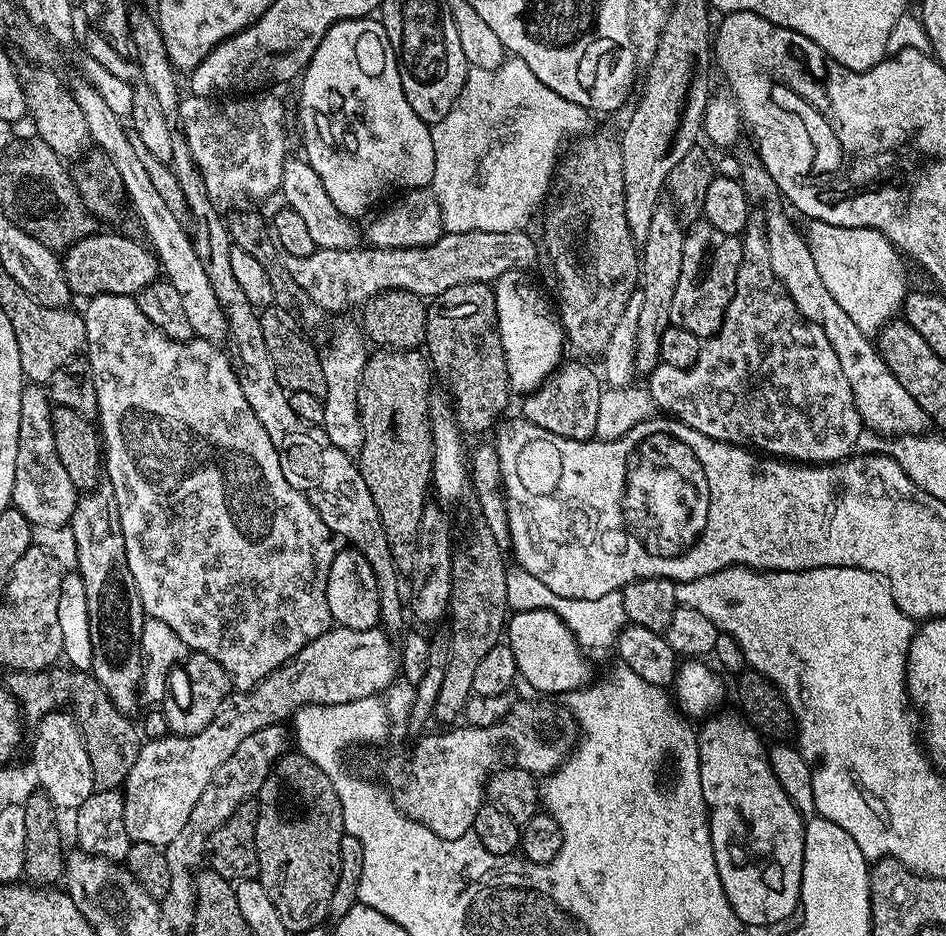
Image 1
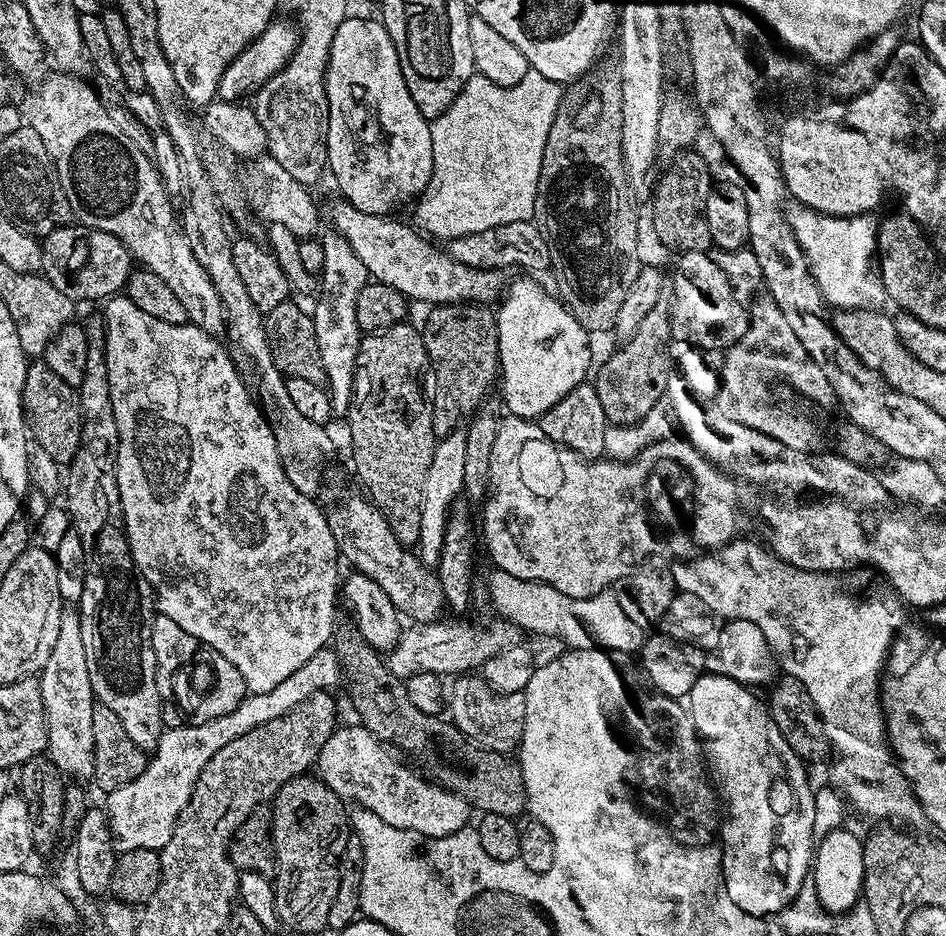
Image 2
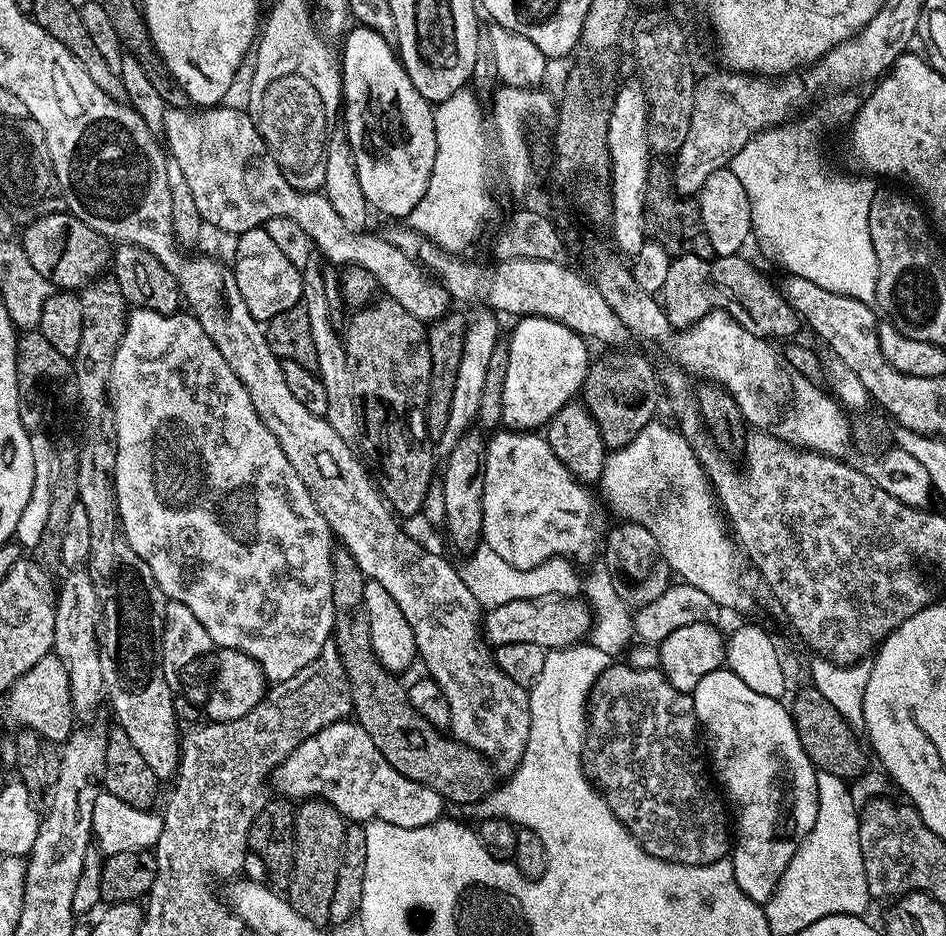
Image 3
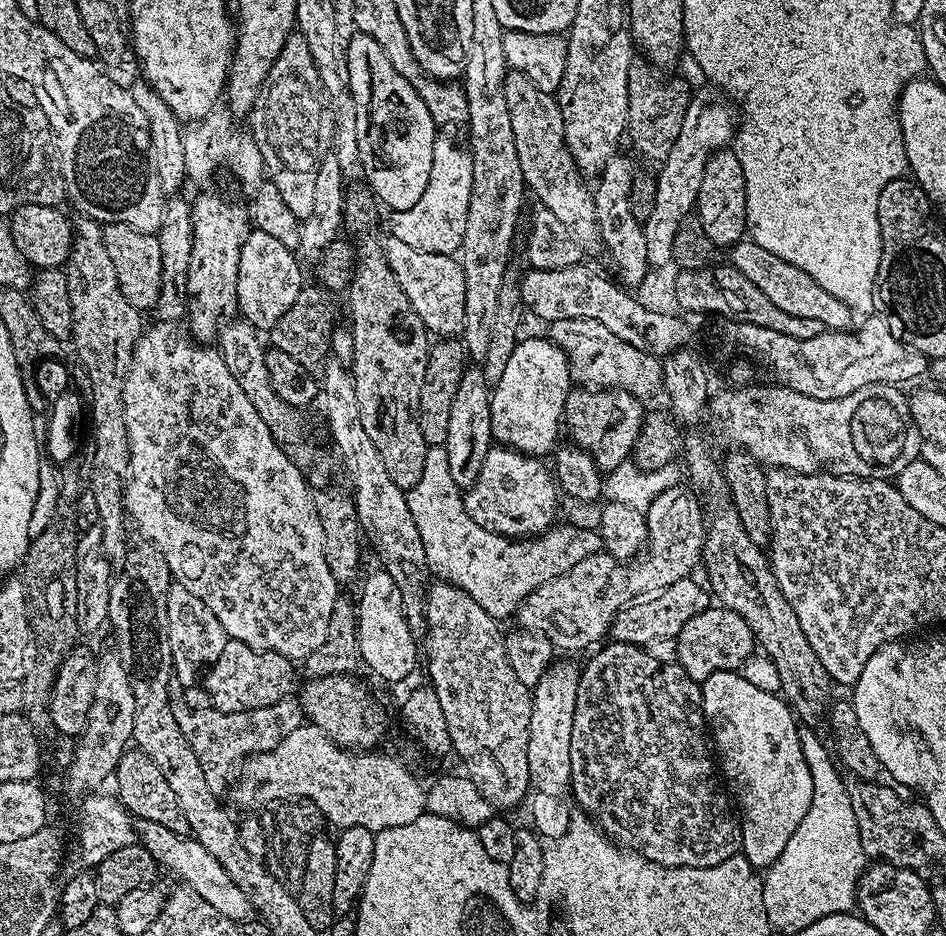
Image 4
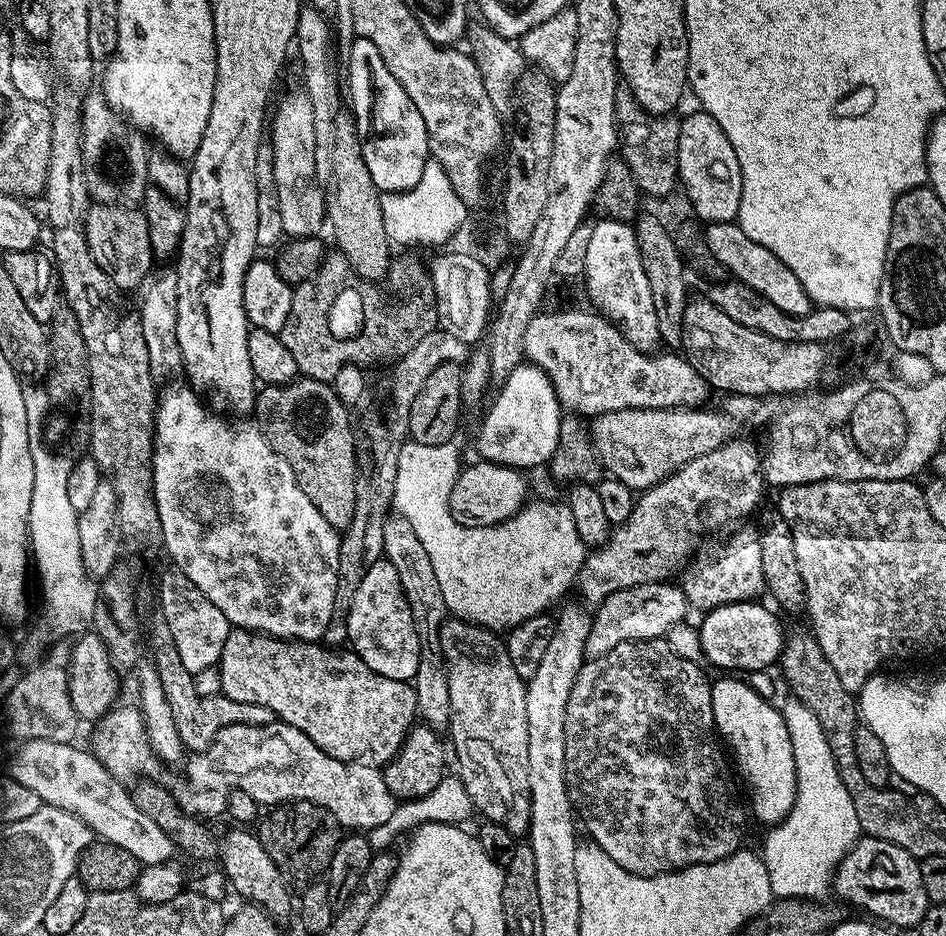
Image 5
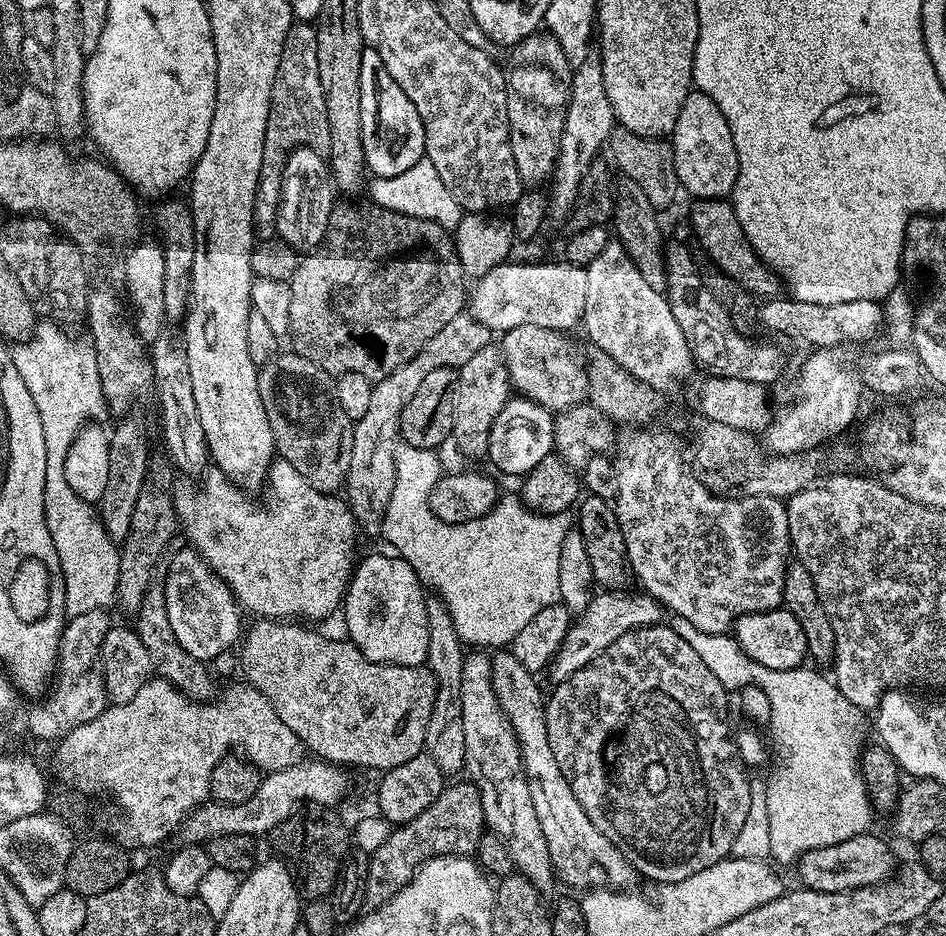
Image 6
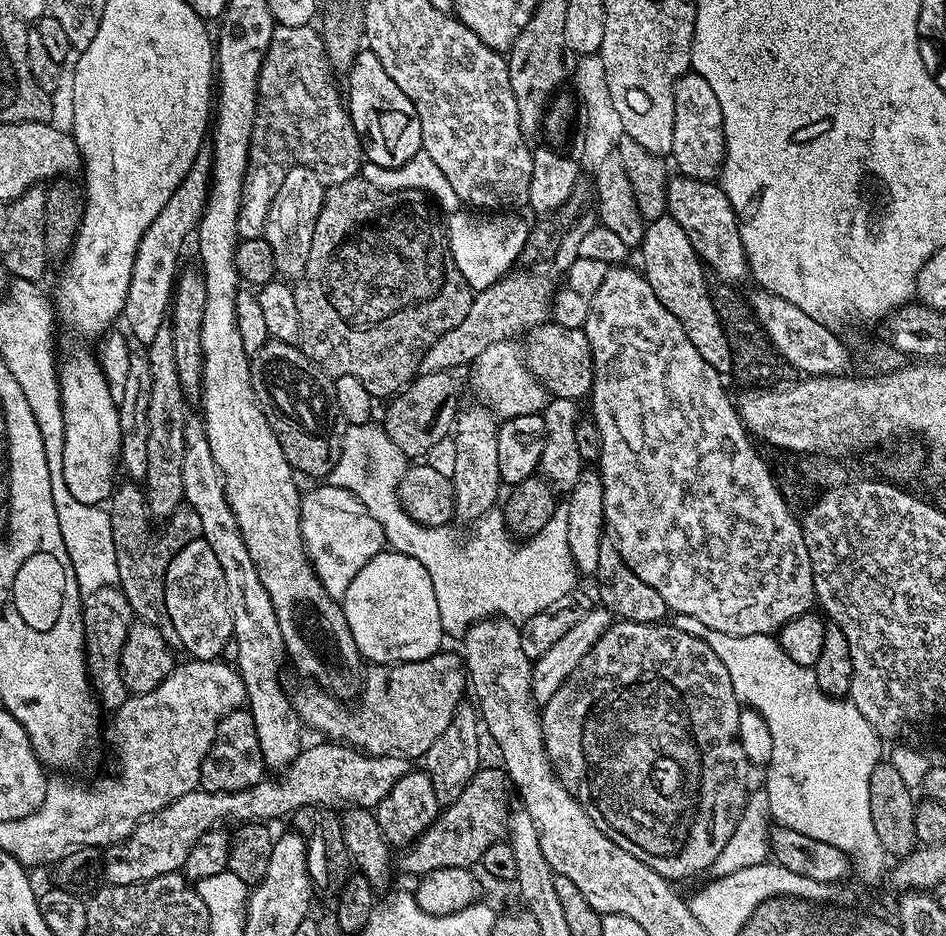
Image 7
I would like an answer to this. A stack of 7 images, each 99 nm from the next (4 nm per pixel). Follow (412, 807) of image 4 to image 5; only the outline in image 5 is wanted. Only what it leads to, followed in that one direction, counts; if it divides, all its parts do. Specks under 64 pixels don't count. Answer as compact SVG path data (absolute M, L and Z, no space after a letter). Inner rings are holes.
M273 722L270 724L231 724L216 736L216 743L210 750L201 751L187 761L188 785L178 792L181 808L185 813L197 818L224 816L231 792L248 792L260 806L283 806L297 800L308 800L317 808L324 808L328 815L344 830L370 830L382 826L394 814L398 803L386 786L384 773L379 767L370 764L344 764L341 760L330 758L302 730L293 724Z

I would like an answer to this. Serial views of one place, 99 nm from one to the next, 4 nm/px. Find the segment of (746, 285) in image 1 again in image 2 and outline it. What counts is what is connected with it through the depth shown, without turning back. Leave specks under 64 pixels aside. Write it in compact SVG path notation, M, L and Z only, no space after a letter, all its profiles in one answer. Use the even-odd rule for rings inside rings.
M760 294L750 305L752 313L748 316L748 329L728 348L724 356L724 365L719 365L720 404L723 415L731 416L734 422L762 430L770 438L790 446L793 450L814 452L821 447L820 428L812 420L799 416L796 412L787 412L784 408L775 408L768 397L768 383L771 380L785 380L794 391L816 404L832 404L836 399L830 386L830 378L822 372L822 366L806 352L806 346L798 342L794 330L786 322L782 310L778 310L771 296Z

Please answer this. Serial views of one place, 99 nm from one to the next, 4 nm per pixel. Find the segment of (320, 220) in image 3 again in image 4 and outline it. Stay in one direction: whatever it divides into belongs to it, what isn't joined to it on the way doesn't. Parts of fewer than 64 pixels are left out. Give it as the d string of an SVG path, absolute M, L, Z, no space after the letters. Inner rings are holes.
M214 110L183 131L187 179L191 183L206 182L214 172L226 166L244 185L252 186L251 188L259 187L266 174L261 151L251 140L245 140L240 146L232 140L232 130L228 127L228 120L230 121L230 116L227 111ZM393 236L387 239L383 241L383 245L388 265L394 270L398 284L402 286L424 328L438 338L454 338L461 335L465 324L466 294L465 274L461 261L453 255L416 250Z

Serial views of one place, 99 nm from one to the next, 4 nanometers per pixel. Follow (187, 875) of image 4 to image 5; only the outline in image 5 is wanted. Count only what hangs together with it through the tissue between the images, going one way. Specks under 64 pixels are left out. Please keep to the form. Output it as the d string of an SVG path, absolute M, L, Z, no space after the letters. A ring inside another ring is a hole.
M25 740L19 747L20 749L12 756L11 779L15 783L26 786L26 790L38 794L41 805L66 810L82 818L82 822L86 822L88 828L92 829L101 841L122 846L122 850L134 854L134 858L138 858L141 865L164 864L167 860L173 859L174 845L172 839L166 834L166 830L162 830L158 822L152 821L147 814L142 814L142 810L138 810L138 806L134 806L131 791L112 776L110 770L106 770L104 763L87 747L86 749L76 748L75 743L48 740Z

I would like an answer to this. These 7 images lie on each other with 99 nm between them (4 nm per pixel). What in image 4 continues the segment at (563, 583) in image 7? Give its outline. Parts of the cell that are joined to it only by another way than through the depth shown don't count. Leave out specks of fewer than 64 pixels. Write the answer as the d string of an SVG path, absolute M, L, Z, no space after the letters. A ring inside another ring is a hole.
M432 446L426 454L422 478L407 489L410 510L425 544L428 567L445 584L458 586L486 614L511 617L526 597L538 586L566 574L582 558L601 551L600 533L595 527L579 528L576 524L557 523L531 538L499 536L474 522L464 510L462 490L455 484L448 465L445 447Z

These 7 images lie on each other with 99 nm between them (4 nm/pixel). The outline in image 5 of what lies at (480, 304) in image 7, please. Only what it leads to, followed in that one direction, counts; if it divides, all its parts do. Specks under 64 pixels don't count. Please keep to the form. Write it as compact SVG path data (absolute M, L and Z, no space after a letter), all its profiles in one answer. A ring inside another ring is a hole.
M433 330L427 332L405 356L401 356L395 363L396 370L392 374L392 389L388 396L392 405L388 408L388 421L385 424L372 424L368 428L368 436L372 439L372 473L363 477L362 483L356 490L356 505L354 518L350 526L340 537L340 557L338 558L338 590L334 594L335 619L326 630L324 640L329 645L340 646L347 641L348 611L354 602L354 594L362 582L366 570L374 566L384 556L383 527L390 515L396 494L396 475L398 474L398 454L400 445L408 436L408 415L414 398L418 398L418 390L422 390L422 382L438 370L440 364L463 365L468 359L470 344L458 338L447 330ZM389 508L389 509L388 509Z

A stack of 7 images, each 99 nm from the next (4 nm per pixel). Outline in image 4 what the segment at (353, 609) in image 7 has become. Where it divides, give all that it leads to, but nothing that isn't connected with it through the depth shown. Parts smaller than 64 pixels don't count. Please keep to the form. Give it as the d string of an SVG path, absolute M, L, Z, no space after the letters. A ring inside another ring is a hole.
M377 571L363 577L364 589L360 592L356 610L356 637L363 667L368 667L374 675L396 684L415 670L418 642L411 636L410 626L407 625L402 593L397 583L390 573Z

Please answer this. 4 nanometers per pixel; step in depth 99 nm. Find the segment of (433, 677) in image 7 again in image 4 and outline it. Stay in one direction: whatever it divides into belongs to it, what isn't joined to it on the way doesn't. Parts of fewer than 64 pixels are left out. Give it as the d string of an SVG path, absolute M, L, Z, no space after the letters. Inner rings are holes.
M230 640L218 654L218 662L210 665L206 672L206 687L212 699L212 707L219 712L245 712L285 699L292 688L293 661L277 652L259 652L246 642ZM352 674L318 676L298 693L304 715L318 730L322 730L340 748L372 750L388 732L388 712L368 693L368 688Z

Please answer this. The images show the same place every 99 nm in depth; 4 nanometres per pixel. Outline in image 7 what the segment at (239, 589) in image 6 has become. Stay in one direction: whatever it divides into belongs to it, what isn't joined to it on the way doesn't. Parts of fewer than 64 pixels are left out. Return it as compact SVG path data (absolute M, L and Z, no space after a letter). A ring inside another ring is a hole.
M327 482L321 484L321 488L312 488L309 492L307 489L300 501L304 549L326 594L343 601L350 582L354 582L354 574L358 574L358 570L362 570L370 558L385 551L386 543L382 526L356 494Z

